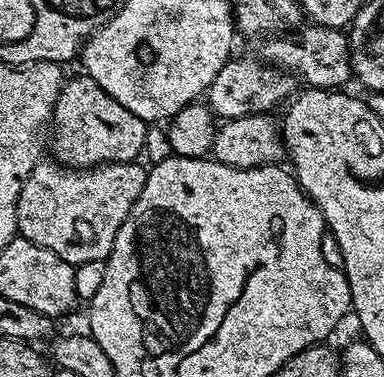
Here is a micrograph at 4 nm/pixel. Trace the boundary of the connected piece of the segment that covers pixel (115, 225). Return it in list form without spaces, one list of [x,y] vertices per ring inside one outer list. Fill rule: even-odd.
[[[56,161],[51,162],[37,163],[26,185],[22,185],[16,210],[16,230],[19,238],[34,241],[34,245],[42,245],[42,249],[50,249],[50,253],[62,257],[62,261],[73,265],[99,259],[107,260],[114,245],[114,237],[118,237],[118,229],[122,229],[130,209],[134,209],[134,201],[142,197],[142,189],[146,185],[148,176],[146,167],[143,167],[140,161],[133,161],[102,163],[99,167],[73,169]]]

